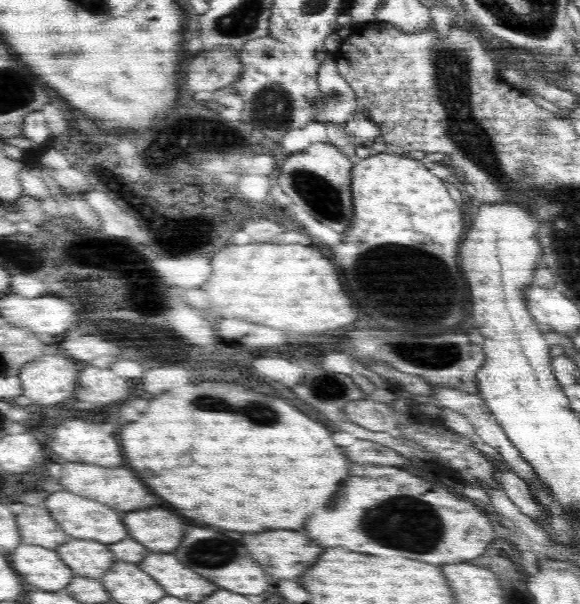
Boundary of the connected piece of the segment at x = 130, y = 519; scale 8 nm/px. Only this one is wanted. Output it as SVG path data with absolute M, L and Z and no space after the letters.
M165 508L137 510L123 516L129 536L155 552L171 552L187 532L185 520Z

